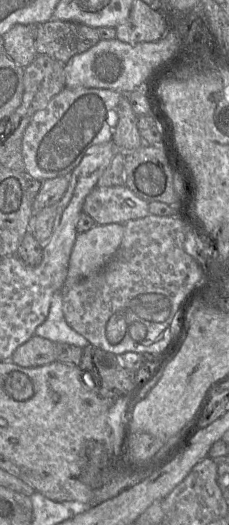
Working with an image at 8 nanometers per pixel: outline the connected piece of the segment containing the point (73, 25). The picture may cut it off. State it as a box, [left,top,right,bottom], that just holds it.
[36,18,101,64]

